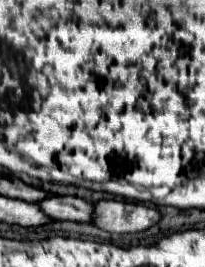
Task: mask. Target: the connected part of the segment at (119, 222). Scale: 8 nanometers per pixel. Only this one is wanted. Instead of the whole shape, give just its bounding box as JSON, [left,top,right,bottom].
[94,199,160,233]

